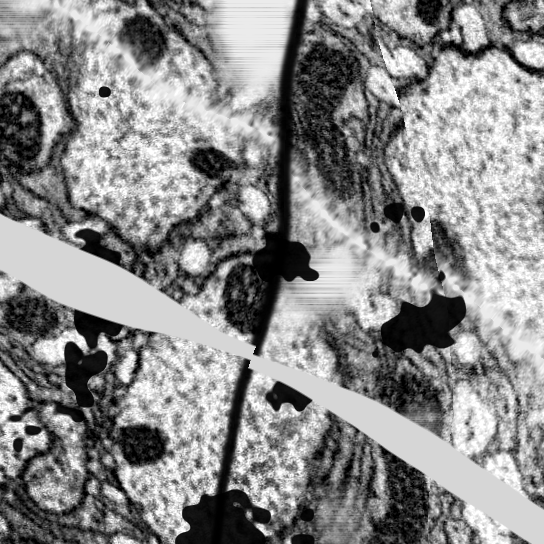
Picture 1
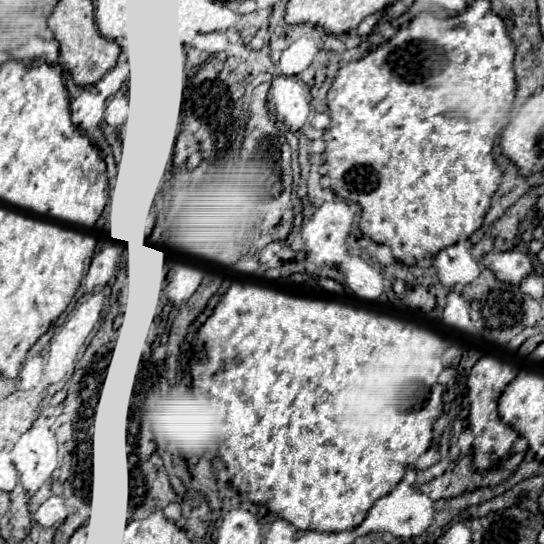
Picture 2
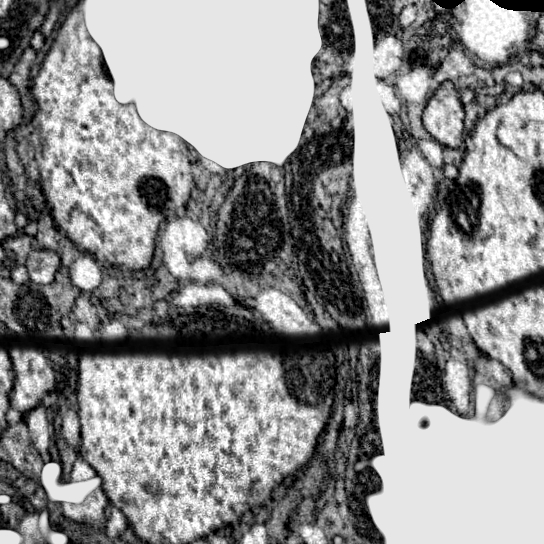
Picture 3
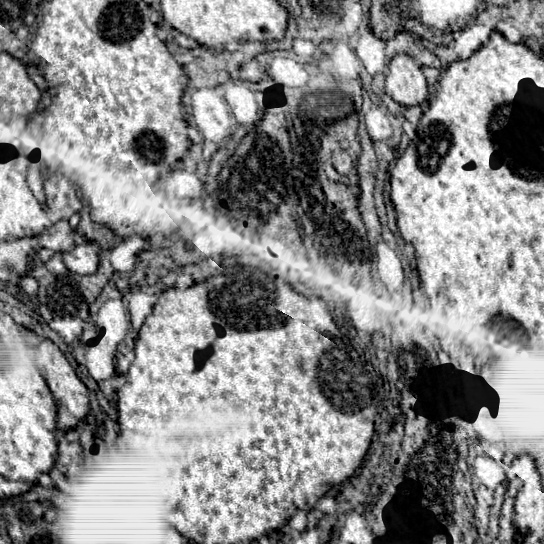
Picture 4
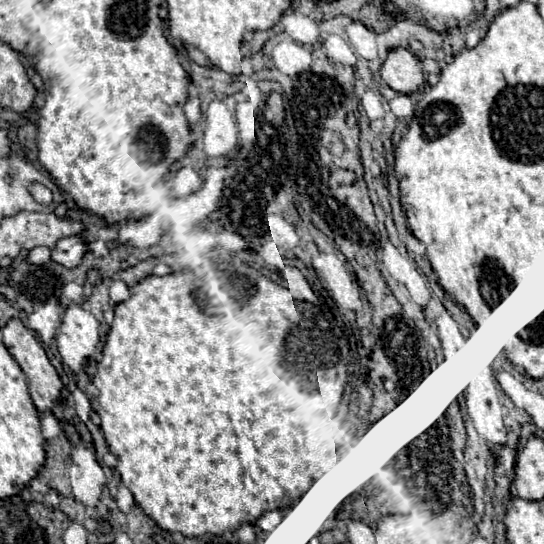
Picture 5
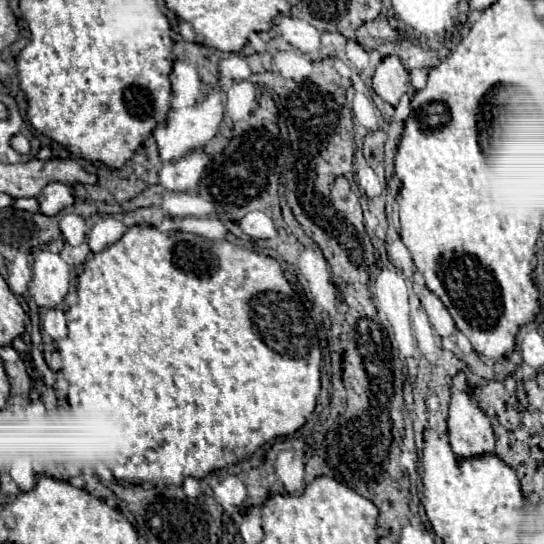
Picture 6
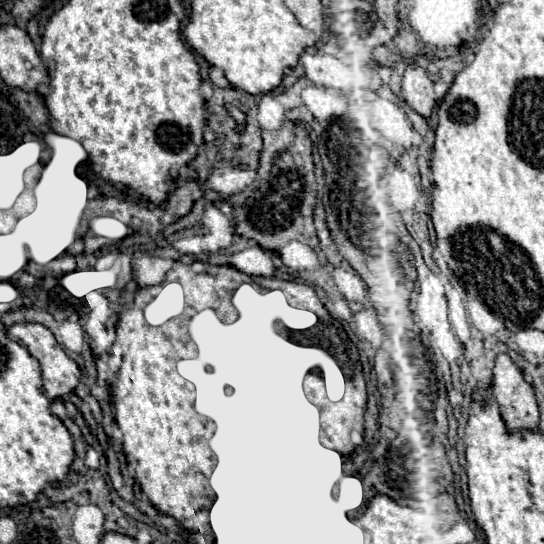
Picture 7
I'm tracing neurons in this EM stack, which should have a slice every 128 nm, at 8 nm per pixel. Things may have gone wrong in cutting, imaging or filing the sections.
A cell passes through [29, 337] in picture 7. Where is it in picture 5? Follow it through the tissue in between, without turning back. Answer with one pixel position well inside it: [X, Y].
[45, 384]

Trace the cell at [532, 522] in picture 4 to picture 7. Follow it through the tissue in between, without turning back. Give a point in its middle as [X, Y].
[519, 409]

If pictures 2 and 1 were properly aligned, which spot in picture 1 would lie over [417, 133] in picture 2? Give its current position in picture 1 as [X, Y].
[150, 109]

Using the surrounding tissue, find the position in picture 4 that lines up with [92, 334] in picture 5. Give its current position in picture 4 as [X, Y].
[121, 343]

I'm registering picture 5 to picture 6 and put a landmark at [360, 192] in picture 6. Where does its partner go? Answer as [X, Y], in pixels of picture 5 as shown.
[376, 188]

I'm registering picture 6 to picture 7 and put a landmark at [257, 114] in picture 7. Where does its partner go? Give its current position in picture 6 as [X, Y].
[230, 81]

